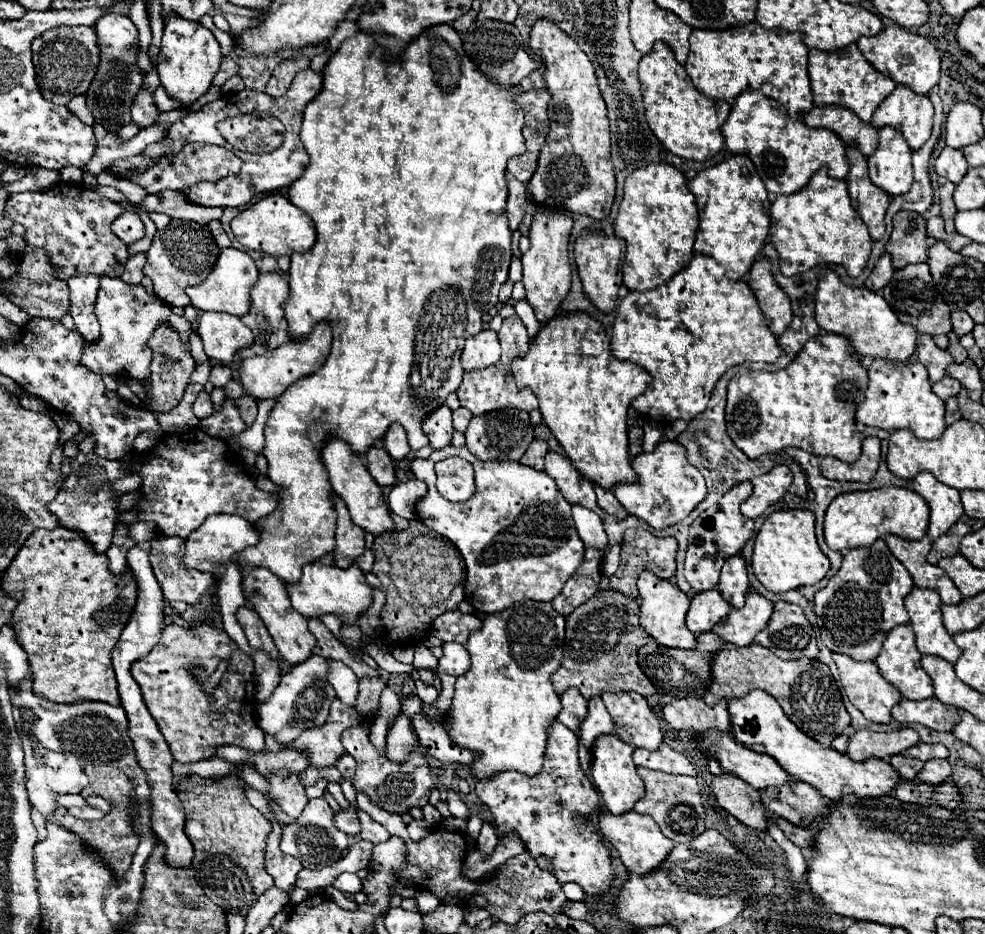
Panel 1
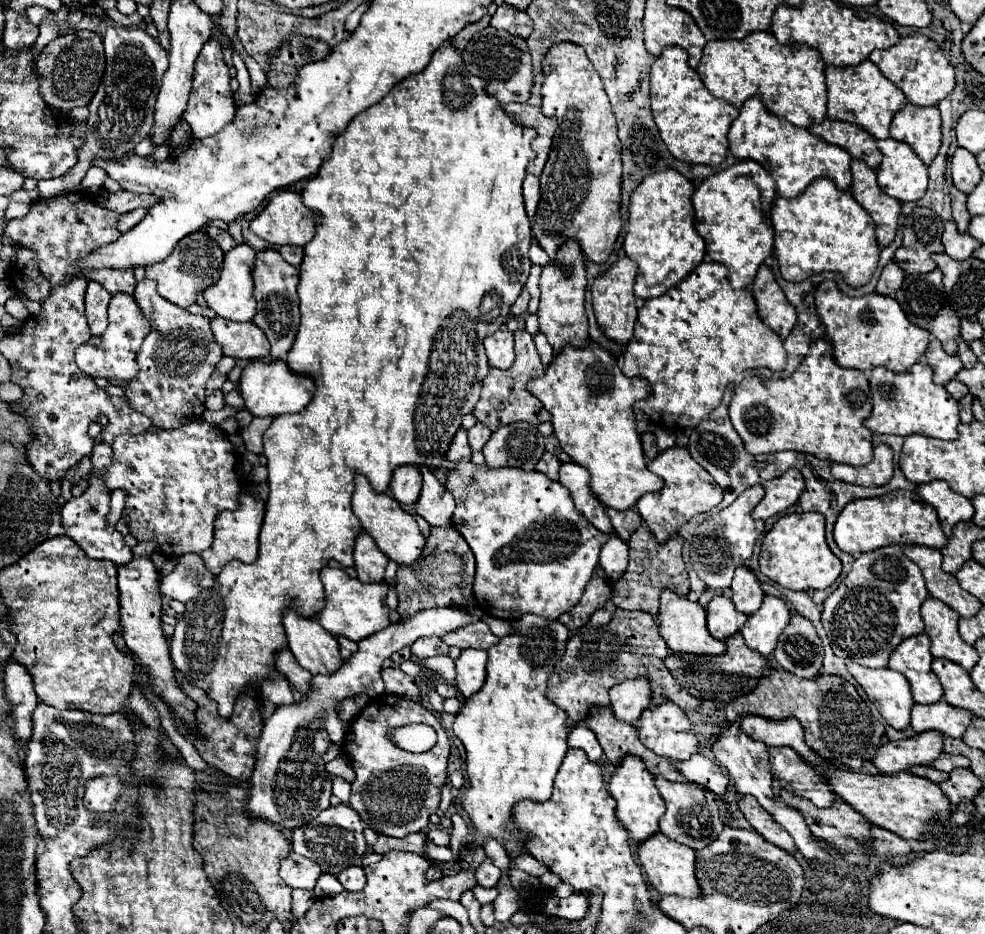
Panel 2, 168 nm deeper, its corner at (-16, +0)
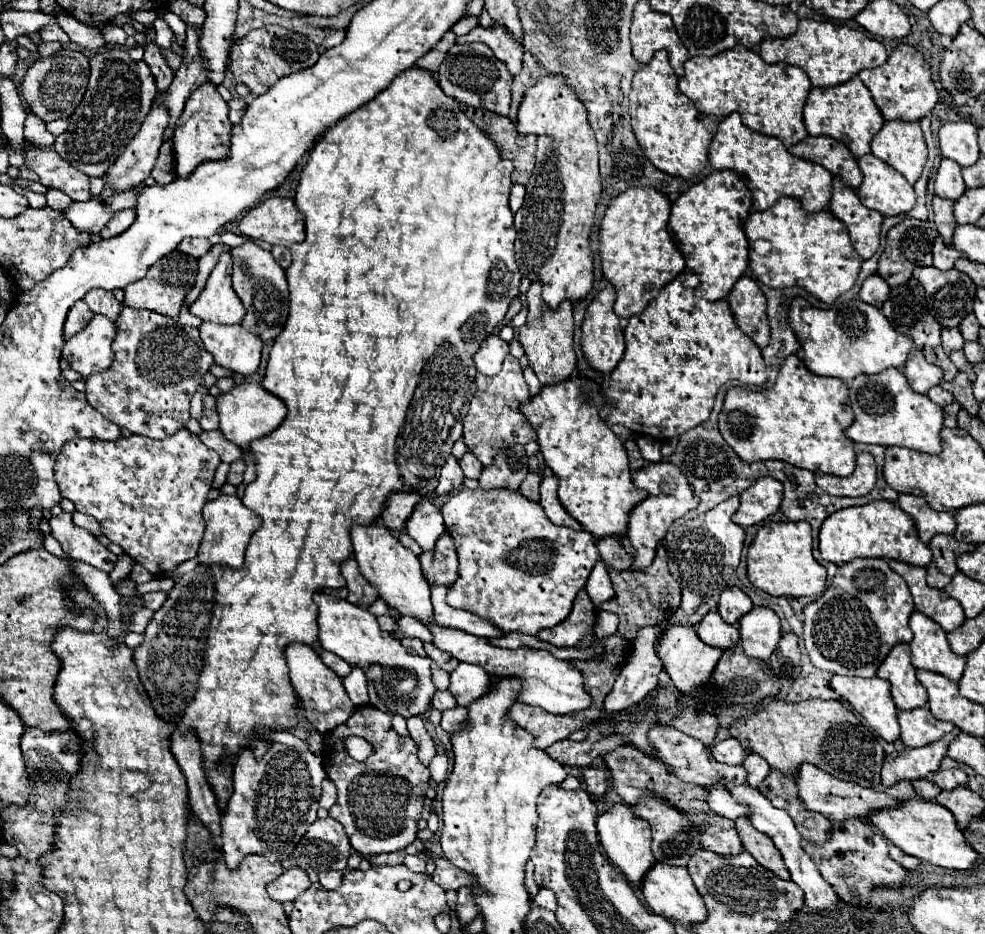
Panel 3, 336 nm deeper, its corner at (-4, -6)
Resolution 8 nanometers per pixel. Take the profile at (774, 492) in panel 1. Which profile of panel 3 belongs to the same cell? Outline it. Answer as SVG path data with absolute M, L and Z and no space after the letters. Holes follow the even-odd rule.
M774 477L758 479L740 495L740 509L734 513L734 523L750 527L774 515L780 509L784 497L784 485Z

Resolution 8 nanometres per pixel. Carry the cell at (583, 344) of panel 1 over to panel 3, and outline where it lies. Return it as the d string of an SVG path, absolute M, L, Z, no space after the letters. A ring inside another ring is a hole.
M572 375L572 377L568 377L560 383L552 383L552 385L542 387L538 395L530 397L530 401L520 405L520 413L536 429L536 437L538 437L542 457L544 457L546 465L554 471L554 475L560 479L558 497L562 501L562 505L566 507L566 511L576 521L580 521L582 529L590 531L594 537L600 537L600 535L620 535L620 537L624 537L628 513L648 493L644 489L634 487L624 443L612 433L612 429L600 417L600 411L606 407L604 399L606 399L604 391L594 379L588 379L584 375Z

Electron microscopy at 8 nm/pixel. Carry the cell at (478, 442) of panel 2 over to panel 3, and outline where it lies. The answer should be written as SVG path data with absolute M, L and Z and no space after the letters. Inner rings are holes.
M464 453L462 459L458 461L462 471L464 471L464 477L470 477L470 479L478 479L480 477L480 471L482 471L482 463L476 459L474 453Z

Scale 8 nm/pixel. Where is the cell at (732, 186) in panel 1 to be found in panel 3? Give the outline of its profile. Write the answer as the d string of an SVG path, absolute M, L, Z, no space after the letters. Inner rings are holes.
M714 171L704 181L682 193L670 213L668 227L676 237L678 249L686 259L686 267L700 275L704 297L710 301L724 299L734 283L748 269L748 239L744 223L752 209L752 191L736 171Z

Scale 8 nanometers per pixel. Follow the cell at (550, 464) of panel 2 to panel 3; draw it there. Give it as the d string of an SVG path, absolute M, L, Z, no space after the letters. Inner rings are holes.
M528 473L524 483L520 485L520 493L532 501L538 501L540 499L540 481L542 481L540 473Z

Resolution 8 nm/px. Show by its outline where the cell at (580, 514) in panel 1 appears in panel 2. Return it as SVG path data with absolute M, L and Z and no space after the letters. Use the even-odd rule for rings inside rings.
M610 537L608 543L602 547L600 553L600 567L606 571L606 577L610 583L616 583L628 565L628 547L618 537Z

